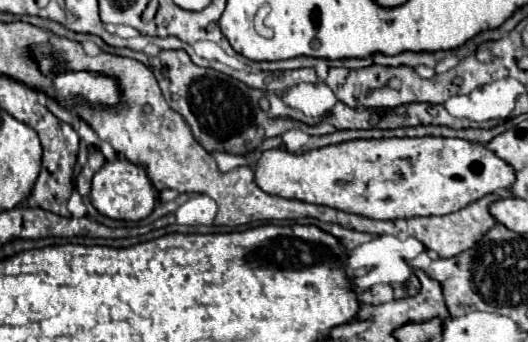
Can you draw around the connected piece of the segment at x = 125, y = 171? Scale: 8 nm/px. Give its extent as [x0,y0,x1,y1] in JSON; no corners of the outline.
[91,159,157,221]

